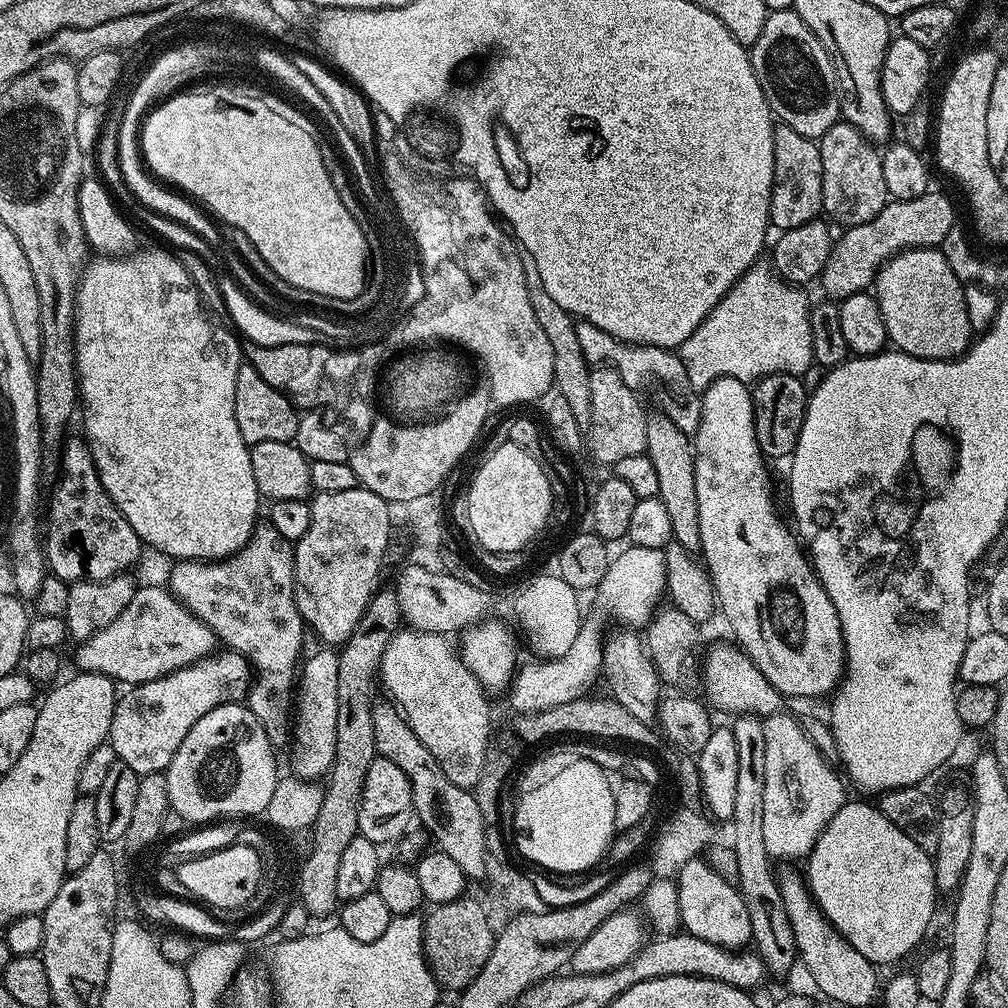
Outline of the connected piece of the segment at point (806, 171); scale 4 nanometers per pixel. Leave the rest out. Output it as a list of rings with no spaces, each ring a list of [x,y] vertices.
[[[780,124],[773,127],[774,134],[774,186],[770,194],[771,227],[776,230],[802,226],[817,219],[824,212],[822,202],[822,154],[817,141],[790,130]]]

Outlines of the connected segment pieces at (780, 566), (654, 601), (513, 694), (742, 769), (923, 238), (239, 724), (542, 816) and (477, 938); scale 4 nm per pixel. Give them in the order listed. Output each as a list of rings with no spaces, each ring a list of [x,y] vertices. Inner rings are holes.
[[[718,378],[709,388],[703,389],[700,397],[700,421],[694,433],[694,490],[698,490],[699,555],[712,582],[719,615],[724,615],[725,622],[732,627],[740,651],[762,670],[781,697],[827,697],[846,672],[844,635],[838,622],[838,610],[834,610],[830,594],[826,594],[816,577],[816,569],[801,541],[776,513],[767,466],[754,434],[754,406],[749,385],[738,378]]]
[[[628,546],[625,549],[625,552],[620,552],[617,556],[615,553],[609,559],[608,569],[600,583],[598,595],[600,595],[601,606],[620,623],[617,625],[627,626],[632,630],[640,630],[651,623],[657,609],[661,607],[662,601],[665,599],[667,589],[666,562],[663,551],[658,548]]]
[[[584,622],[581,623],[578,630],[578,638],[574,638],[574,646],[570,646],[570,650],[566,650],[564,656],[541,659],[538,662],[541,664],[521,663],[506,692],[514,713],[550,710],[551,707],[580,698],[587,689],[584,687],[594,683],[601,675],[603,649],[604,636],[602,632],[599,632],[594,625]]]
[[[741,713],[731,723],[738,747],[738,773],[734,790],[734,814],[731,822],[735,827],[735,843],[732,847],[738,860],[738,882],[736,887],[740,890],[740,897],[746,906],[746,914],[750,914],[752,927],[751,943],[754,945],[756,955],[762,958],[765,969],[776,976],[784,976],[792,968],[792,963],[797,963],[796,943],[794,930],[790,930],[790,918],[786,918],[786,906],[782,906],[782,894],[776,885],[774,868],[772,872],[773,857],[768,855],[768,840],[762,838],[763,825],[763,787],[765,785],[765,730],[763,721],[753,713]]]
[[[935,190],[923,192],[918,198],[892,200],[870,222],[845,227],[845,232],[841,236],[839,233],[838,239],[832,245],[830,258],[819,274],[818,284],[824,287],[824,292],[828,295],[825,297],[836,302],[846,299],[850,294],[863,292],[875,281],[876,273],[889,258],[897,256],[906,248],[935,248],[942,242],[942,238],[946,238],[946,234],[950,234],[952,228],[957,227],[957,224],[956,208],[952,205],[951,198]]]
[[[243,703],[223,704],[198,718],[182,738],[178,754],[164,772],[171,811],[204,826],[221,818],[260,816],[278,779],[276,756],[266,730]]]
[[[592,760],[592,761],[590,761],[590,763],[588,763],[588,764],[572,764],[572,768],[568,768],[568,772],[560,772],[560,776],[556,776],[556,780],[552,780],[552,784],[544,784],[544,788],[540,788],[540,792],[532,792],[532,796],[528,796],[528,800],[524,800],[524,804],[520,804],[520,816],[514,816],[514,822],[513,822],[513,823],[512,823],[512,826],[511,826],[511,831],[512,831],[512,832],[513,832],[513,833],[515,833],[515,832],[516,832],[516,848],[517,848],[517,850],[518,850],[518,851],[520,851],[520,852],[521,852],[521,854],[522,854],[522,855],[524,855],[524,856],[525,856],[525,858],[526,858],[526,859],[528,859],[528,860],[533,860],[533,862],[534,862],[534,863],[536,863],[536,864],[541,864],[541,866],[542,866],[542,867],[544,867],[544,868],[549,868],[549,870],[548,870],[548,869],[544,869],[544,870],[547,870],[547,871],[548,871],[548,872],[549,872],[549,873],[552,873],[552,872],[584,872],[584,871],[585,871],[585,872],[584,872],[584,873],[587,873],[587,872],[588,872],[588,871],[589,871],[589,870],[592,870],[592,869],[588,869],[588,870],[587,870],[587,868],[592,868],[592,867],[594,867],[594,866],[595,866],[595,864],[596,864],[596,863],[597,863],[597,864],[598,864],[598,865],[599,865],[599,864],[600,864],[600,863],[601,863],[601,861],[603,861],[603,858],[604,858],[604,853],[605,853],[605,852],[607,852],[607,851],[608,851],[608,846],[609,846],[609,844],[611,844],[611,842],[612,842],[612,837],[613,837],[613,835],[614,835],[614,833],[615,833],[615,832],[616,832],[616,827],[615,827],[615,826],[614,826],[614,794],[610,794],[610,782],[606,782],[606,774],[605,774],[605,773],[604,773],[604,771],[602,771],[602,770],[601,770],[601,769],[600,769],[600,767],[598,767],[598,765],[596,765],[596,763],[594,763],[594,762],[593,762],[593,760]]]
[[[468,899],[437,904],[424,920],[424,956],[436,983],[444,990],[463,990],[472,984],[478,970],[486,966],[486,958],[490,958],[490,950],[496,941],[494,931],[486,920],[483,903]]]

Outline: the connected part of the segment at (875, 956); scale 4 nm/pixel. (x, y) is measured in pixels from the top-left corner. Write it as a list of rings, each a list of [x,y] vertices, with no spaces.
[[[845,802],[830,818],[824,833],[806,857],[808,889],[820,912],[866,958],[877,966],[892,964],[916,948],[936,912],[936,870],[934,860],[915,845],[879,807]]]

